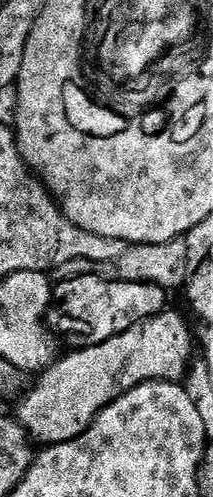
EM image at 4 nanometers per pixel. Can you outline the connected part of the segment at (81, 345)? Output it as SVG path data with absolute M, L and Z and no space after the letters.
M100 273L82 275L59 282L53 288L52 302L48 305L47 328L53 338L65 341L69 350L85 349L122 331L130 331L138 323L165 312L169 294L162 287L148 283L126 283Z

